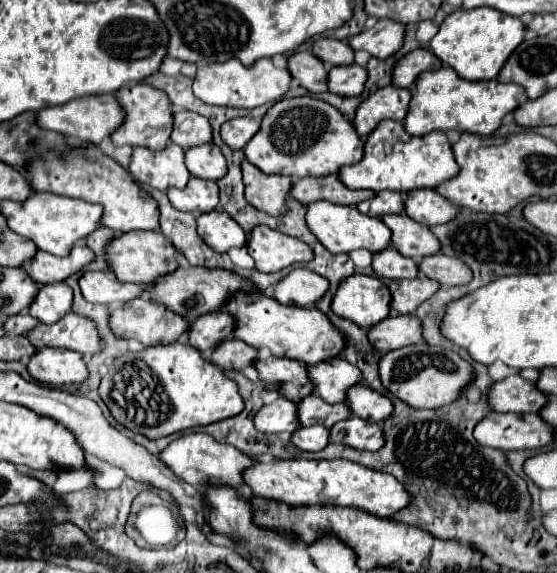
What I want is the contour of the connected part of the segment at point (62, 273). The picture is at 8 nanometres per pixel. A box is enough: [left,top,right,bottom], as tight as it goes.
[23,243,95,285]

